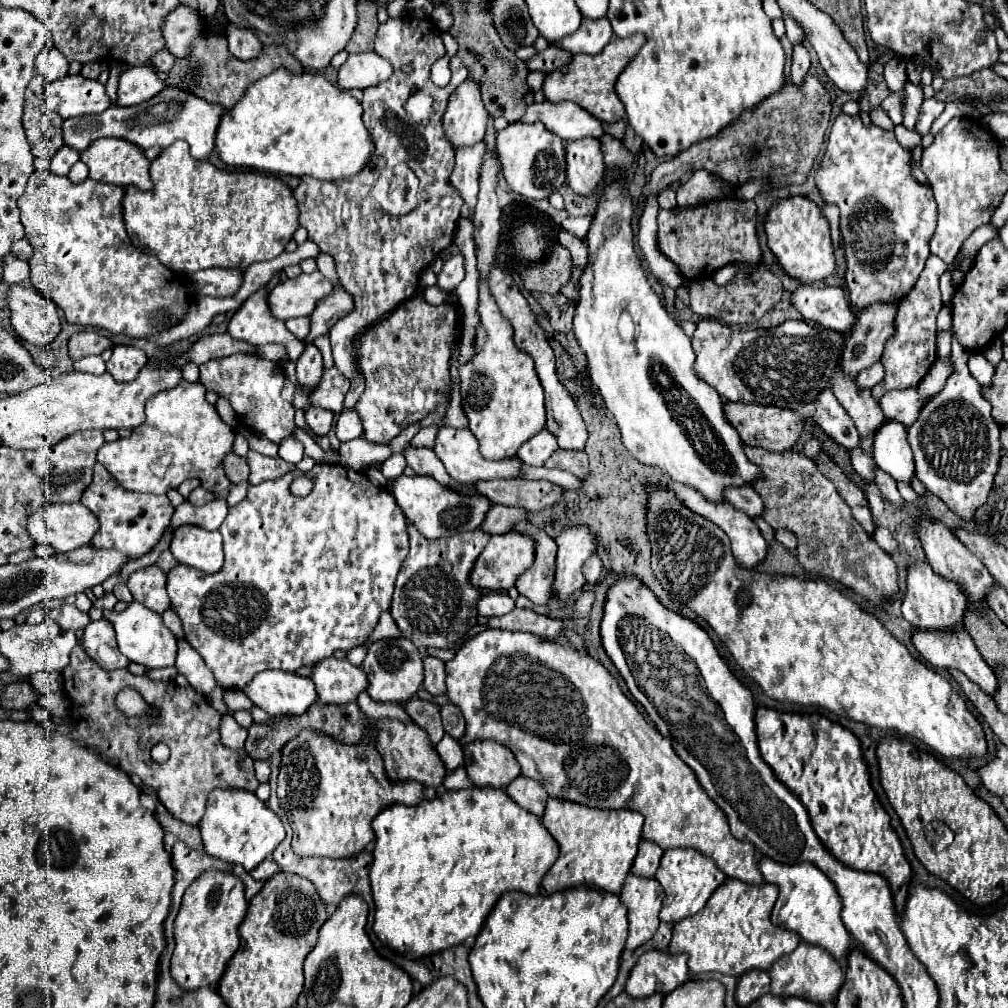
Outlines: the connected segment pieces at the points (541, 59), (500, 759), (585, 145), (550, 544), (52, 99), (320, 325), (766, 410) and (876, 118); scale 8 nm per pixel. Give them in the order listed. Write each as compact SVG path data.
M550 45L548 49L536 53L534 59L530 59L526 65L528 65L530 71L532 71L532 69L536 69L536 71L540 69L540 71L544 71L544 73L552 73L552 71L556 71L556 69L562 69L562 67L570 65L570 63L572 63L572 57L574 57L574 55L572 55L570 51L564 51L564 49L560 49L560 47Z
M472 741L466 747L464 767L474 785L504 789L520 775L514 753L496 741Z
M578 139L566 143L568 151L568 185L578 195L594 195L604 179L604 155L598 139Z
M520 521L514 529L532 533L538 541L536 563L518 577L516 589L520 595L528 597L532 603L546 605L554 595L552 577L556 575L556 543L552 537L548 537L540 527L532 525L530 521Z
M66 75L64 79L52 81L44 91L46 107L58 113L62 119L80 115L98 115L110 107L110 99L104 85L82 75Z
M336 287L332 295L328 295L324 303L318 303L316 311L312 313L312 329L306 339L312 341L320 335L326 335L338 319L352 313L352 307L354 307L352 295L348 295L342 287Z
M724 403L726 409L726 417L728 421L734 425L734 429L738 431L740 439L744 441L744 445L750 447L762 447L768 451L790 451L794 449L794 445L798 443L802 431L804 431L804 417L800 413L788 411L788 409L780 409L780 407L764 407L764 405L756 405L756 403Z
M874 109L874 111L872 111L870 121L872 121L876 127L880 127L880 129L886 129L886 131L892 131L892 129L894 129L892 121L888 119L888 115L886 115L884 111L880 111L880 109Z

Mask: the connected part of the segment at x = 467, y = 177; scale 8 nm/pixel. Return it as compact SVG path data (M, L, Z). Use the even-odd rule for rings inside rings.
M484 141L476 143L474 147L464 147L456 151L456 167L452 171L452 185L464 199L470 209L470 221L474 225L474 209L476 209L476 195L478 195L478 171L484 155Z

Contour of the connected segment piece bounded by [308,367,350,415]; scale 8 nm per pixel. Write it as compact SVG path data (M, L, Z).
M330 367L324 371L324 379L320 379L320 387L316 387L316 391L308 395L308 399L310 405L314 407L318 405L338 415L342 411L342 401L348 389L350 389L350 381L336 367Z

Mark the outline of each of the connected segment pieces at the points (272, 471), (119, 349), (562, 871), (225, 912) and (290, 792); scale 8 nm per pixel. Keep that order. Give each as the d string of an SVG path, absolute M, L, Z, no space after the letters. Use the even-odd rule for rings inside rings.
M248 451L246 455L246 461L250 465L250 483L252 485L258 485L262 481L268 481L268 479L278 479L282 477L284 473L288 471L294 471L296 465L292 463L286 463L284 459L280 457L266 457L262 453L256 453L256 451Z
M114 345L112 357L106 363L106 369L112 373L118 381L132 381L140 373L140 369L146 365L148 357L142 349L132 345Z
M548 799L542 823L560 845L560 857L542 881L542 895L552 895L578 885L592 885L612 893L620 891L642 839L644 817L640 813L628 809L592 809L564 799Z
M206 871L186 889L182 897L180 913L174 921L174 953L170 961L172 977L184 989L198 987L218 987L226 963L236 953L240 945L238 927L248 911L248 901L244 897L244 883L228 871Z
M364 727L362 741L346 745L318 731L300 731L282 749L278 799L294 829L292 849L302 857L352 857L374 841L372 821L390 805L418 805L424 787L412 781L390 781L382 755L374 747L376 727Z

